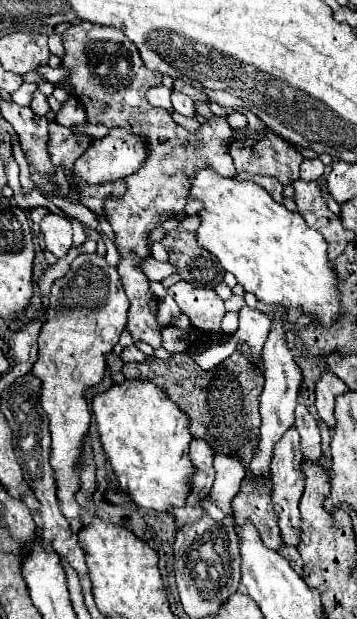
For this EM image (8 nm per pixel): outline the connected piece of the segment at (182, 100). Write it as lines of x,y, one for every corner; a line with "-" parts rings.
172,91
172,107
174,107
178,113
186,115
186,117
194,117
194,113
196,113
194,101
192,101
188,95
180,93
180,91

